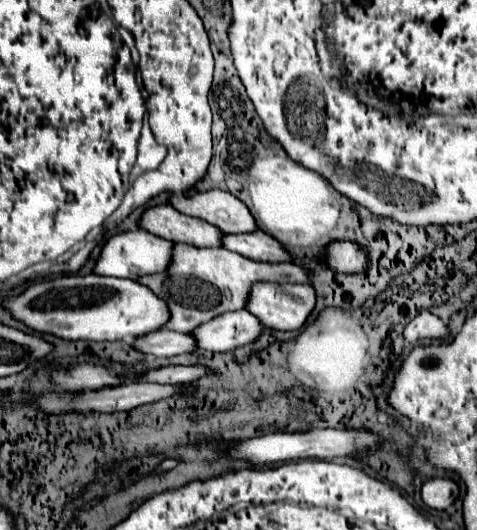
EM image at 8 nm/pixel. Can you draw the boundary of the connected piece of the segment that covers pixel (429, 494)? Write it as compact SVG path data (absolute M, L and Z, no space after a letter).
M427 478L421 488L421 498L429 508L445 510L459 496L459 484L451 478Z

